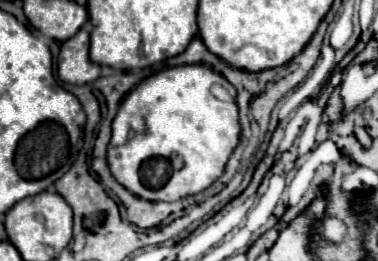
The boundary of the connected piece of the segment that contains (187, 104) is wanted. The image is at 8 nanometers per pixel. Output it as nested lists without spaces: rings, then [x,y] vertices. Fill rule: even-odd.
[[[184,64],[144,78],[124,96],[112,122],[108,166],[134,196],[174,202],[206,190],[224,174],[230,154],[240,142],[240,120],[234,96],[228,102],[218,100],[210,92],[214,84],[236,94],[220,72],[206,64]],[[152,186],[160,186],[160,190],[152,190]]]

